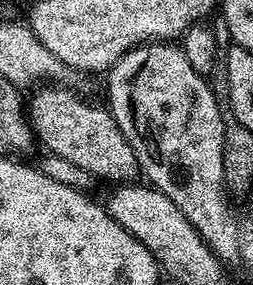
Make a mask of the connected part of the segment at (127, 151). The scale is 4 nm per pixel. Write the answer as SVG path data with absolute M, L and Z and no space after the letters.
M46 84L43 85L41 88L35 89L33 91L34 99L29 99L28 102L28 121L30 124L30 127L34 130L34 137L37 139L39 143L42 142L47 147L45 148L49 153L55 154L56 156L60 156L65 158L69 161L69 163L76 164L77 167L82 168L85 170L85 172L88 172L91 174L92 178L94 180L100 180L100 178L103 178L104 181L110 182L109 184L130 184L135 181L134 177L139 177L140 174L140 167L138 164L138 158L134 155L134 149L132 148L132 144L128 144L128 140L124 137L124 135L121 134L121 132L118 130L118 126L114 123L114 118L111 116L109 109L105 105L102 106L93 106L90 102L85 102L84 99L81 98L78 94L73 94L70 90L65 90L64 87L58 86L62 84Z

